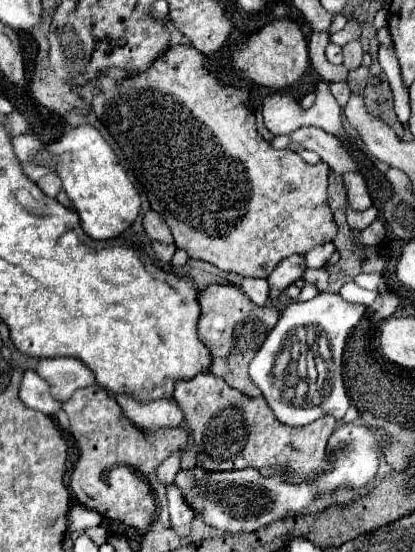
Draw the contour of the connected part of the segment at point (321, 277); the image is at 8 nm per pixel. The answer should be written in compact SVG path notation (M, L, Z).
M316 268L306 270L304 280L306 280L306 282L314 282L314 284L318 284L320 292L324 292L326 286L328 286L328 274L326 274L326 270L322 270L322 268L318 268L318 270L316 270Z

